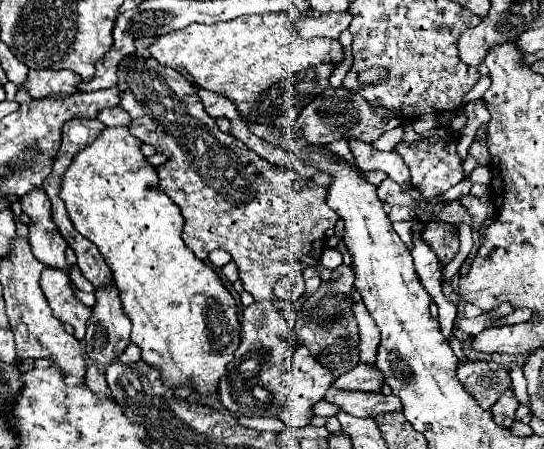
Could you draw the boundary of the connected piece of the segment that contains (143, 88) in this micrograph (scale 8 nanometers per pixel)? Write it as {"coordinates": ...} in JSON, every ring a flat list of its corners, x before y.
{"coordinates":[[137,54,121,60,119,70,121,90,121,108,131,114,129,132,143,140,145,144,155,146,157,154,167,156,167,162,157,166,161,190,181,208,185,218,183,224,183,242,193,254,201,260,207,260,207,254,215,248,223,248,231,254,237,264,239,278,243,282,245,292,249,292,257,302,271,300,277,310,291,310,293,304,281,300,273,294,275,282,291,272,313,268,319,272,321,280,327,282,333,270,321,266,321,254,327,242,327,230,335,226,339,220,337,212,327,206,327,186,319,186,309,178,303,178,291,170,283,170,279,166,269,164,253,150,249,150,237,138,221,132,215,126,215,118,211,118,197,94,197,88,177,70,165,68,157,64,153,58,139,58]]}

